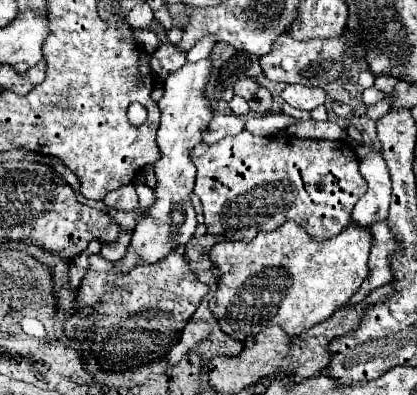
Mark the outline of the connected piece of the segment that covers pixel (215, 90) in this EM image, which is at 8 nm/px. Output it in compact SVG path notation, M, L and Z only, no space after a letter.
M214 44L212 48L212 74L206 84L206 98L216 114L218 98L222 94L222 84L232 84L238 78L256 78L262 74L258 56L240 52L228 44Z

